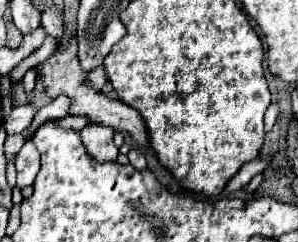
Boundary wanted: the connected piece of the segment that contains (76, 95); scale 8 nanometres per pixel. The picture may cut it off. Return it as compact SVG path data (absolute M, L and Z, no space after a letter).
M71 32L69 44L65 48L59 46L43 64L37 64L35 68L41 74L43 86L45 86L45 94L51 100L55 100L61 94L71 100L69 116L87 116L91 124L101 124L101 126L109 126L113 130L129 132L137 144L149 146L149 140L147 140L147 132L145 132L145 124L141 120L141 114L135 108L127 106L125 102L111 100L107 94L103 94L101 90L95 90L93 86L87 84L87 72L81 70L79 58L77 58L77 34L75 32Z

